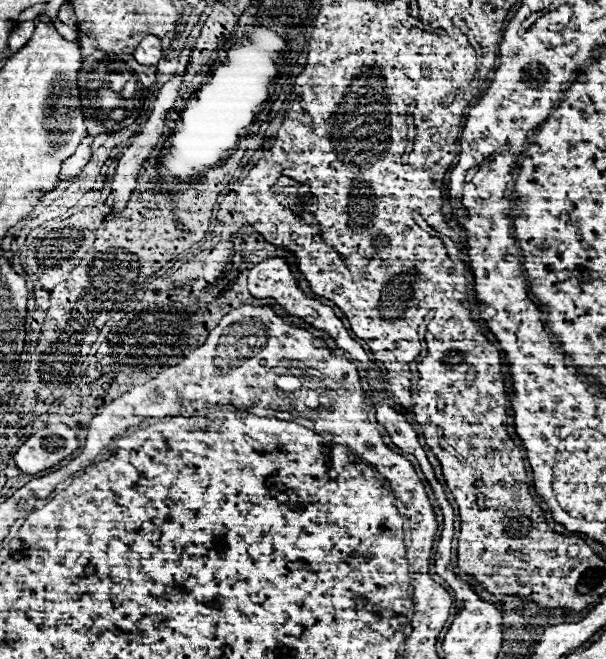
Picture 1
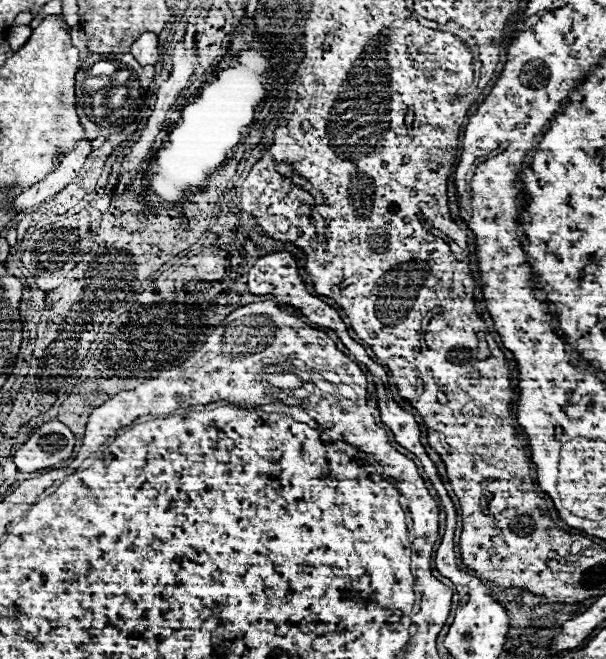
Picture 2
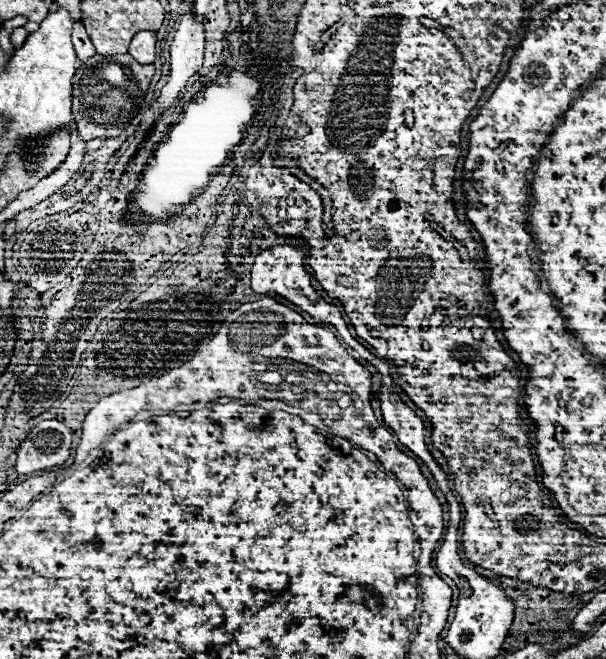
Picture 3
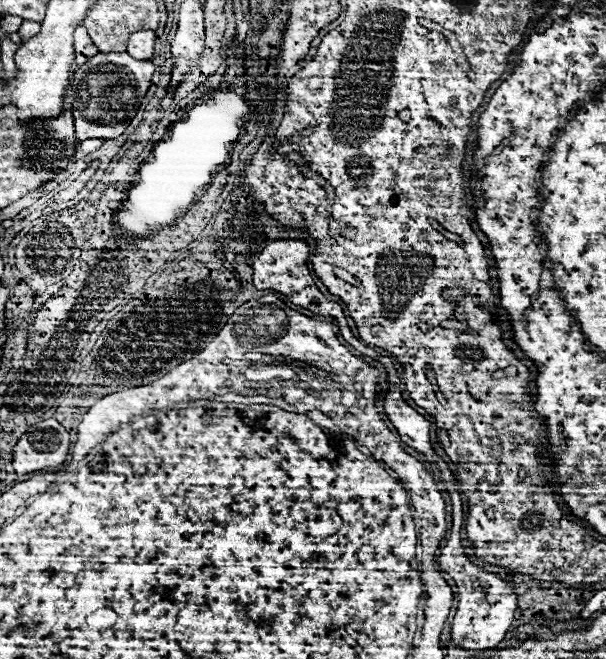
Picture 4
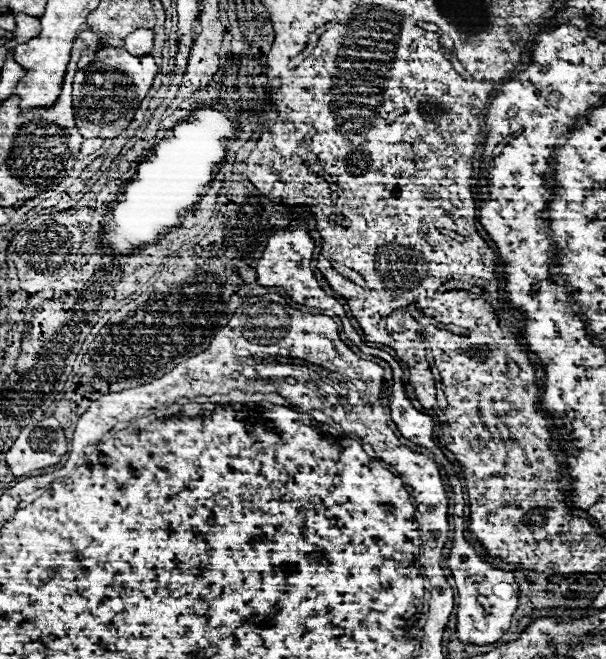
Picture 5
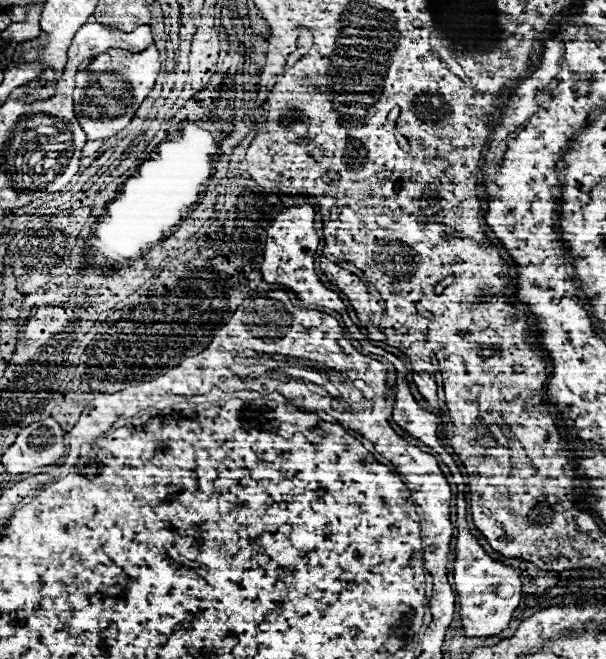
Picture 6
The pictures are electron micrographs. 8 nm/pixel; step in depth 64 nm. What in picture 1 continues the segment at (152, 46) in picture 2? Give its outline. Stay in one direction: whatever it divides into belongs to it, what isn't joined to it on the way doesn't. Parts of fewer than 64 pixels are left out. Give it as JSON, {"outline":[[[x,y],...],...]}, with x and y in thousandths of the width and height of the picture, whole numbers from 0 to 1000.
{"outline":[[[241,55],[228,73],[221,76],[221,88],[234,94],[238,100],[257,100],[267,88],[267,73],[264,73],[264,58],[257,55]]]}

